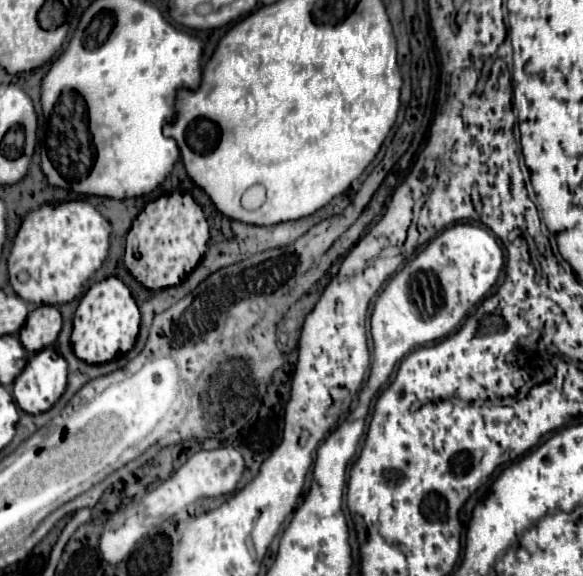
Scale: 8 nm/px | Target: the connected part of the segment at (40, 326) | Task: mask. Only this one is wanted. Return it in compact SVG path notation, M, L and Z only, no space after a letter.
M37 306L25 326L19 330L21 344L31 352L39 352L57 340L61 330L61 312L55 306Z

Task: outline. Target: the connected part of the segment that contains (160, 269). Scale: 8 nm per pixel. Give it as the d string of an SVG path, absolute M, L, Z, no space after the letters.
M173 192L149 202L135 218L125 248L127 270L149 290L181 284L197 266L209 243L209 226L201 206L187 192Z

